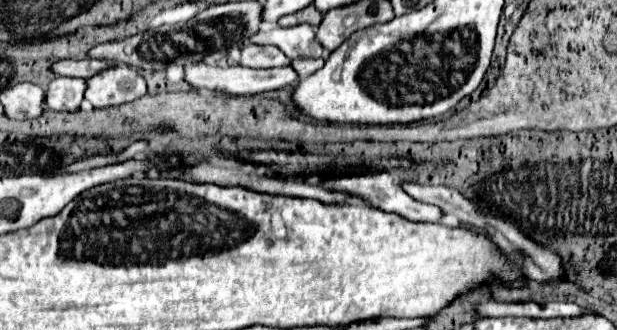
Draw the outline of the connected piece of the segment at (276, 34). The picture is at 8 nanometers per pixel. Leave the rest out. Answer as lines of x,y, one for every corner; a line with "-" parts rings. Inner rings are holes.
302,23
296,27
276,27
272,31
258,31
250,37
256,45
274,45
294,61
298,57
322,57
324,47
316,41
316,27

